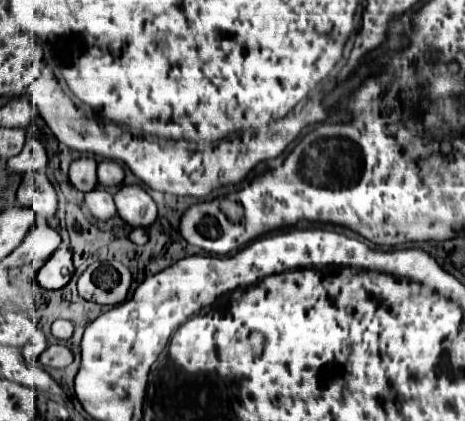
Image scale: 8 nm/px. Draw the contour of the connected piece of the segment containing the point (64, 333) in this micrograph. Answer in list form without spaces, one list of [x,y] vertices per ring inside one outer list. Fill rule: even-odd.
[[[56,319],[56,321],[52,323],[52,335],[54,335],[56,339],[68,341],[68,339],[72,337],[72,333],[74,333],[74,327],[72,327],[72,323],[66,321],[66,319]]]

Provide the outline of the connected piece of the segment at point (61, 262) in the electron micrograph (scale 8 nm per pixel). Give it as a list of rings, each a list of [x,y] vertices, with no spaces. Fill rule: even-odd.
[[[60,247],[36,273],[36,281],[44,289],[62,289],[74,273],[72,267],[72,253],[64,247]]]

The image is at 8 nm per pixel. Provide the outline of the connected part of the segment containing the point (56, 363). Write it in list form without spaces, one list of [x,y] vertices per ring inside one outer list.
[[[54,343],[48,345],[46,351],[40,355],[40,363],[44,367],[66,367],[72,363],[72,351],[64,343]]]

